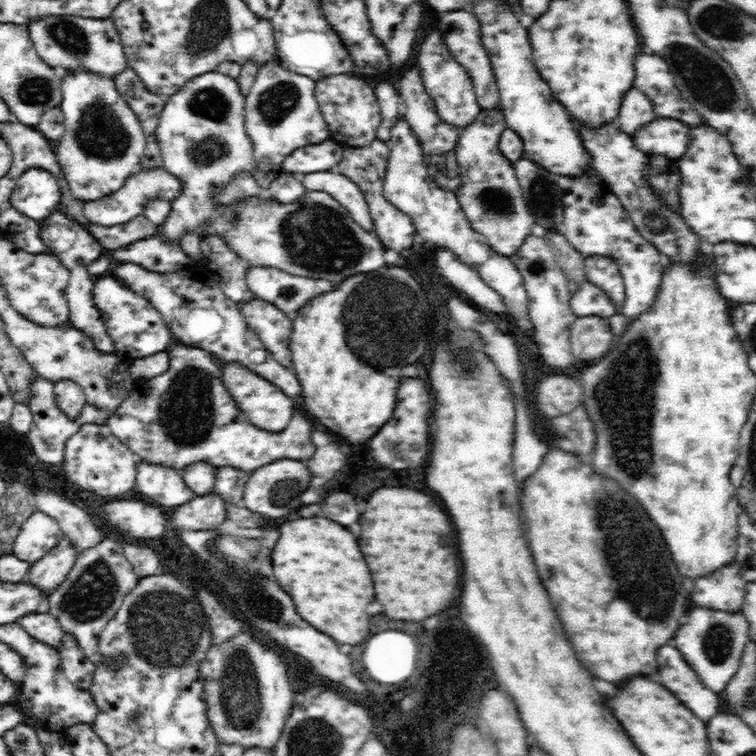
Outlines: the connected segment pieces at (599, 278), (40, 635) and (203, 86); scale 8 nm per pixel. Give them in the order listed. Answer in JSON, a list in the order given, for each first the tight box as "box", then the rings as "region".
[{"box":[584,255,625,312],"region":[[[590,255],[585,259],[584,266],[586,281],[602,288],[616,305],[616,311],[621,312],[625,286],[618,265],[606,256]]]},{"box":[18,613,64,649],"region":[[[30,613],[20,618],[18,623],[32,638],[43,641],[54,649],[59,649],[64,630],[52,614]]]},{"box":[155,72,254,242],"region":[[[205,72],[189,80],[179,91],[171,94],[162,109],[155,138],[161,152],[161,166],[164,170],[178,176],[183,181],[183,194],[172,200],[172,208],[164,224],[157,229],[157,236],[165,242],[178,242],[184,231],[198,231],[204,234],[202,224],[218,218],[222,214],[222,201],[216,194],[222,192],[238,174],[254,174],[254,144],[248,138],[244,125],[244,106],[246,98],[240,95],[238,83],[226,73]]]}]

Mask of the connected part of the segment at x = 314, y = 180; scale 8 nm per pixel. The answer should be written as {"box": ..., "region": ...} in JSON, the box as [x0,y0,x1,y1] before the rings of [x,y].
{"box":[302,172,373,231],"region":[[[312,172],[304,176],[302,184],[308,191],[322,191],[336,200],[347,212],[352,212],[356,224],[368,231],[373,230],[373,220],[359,186],[342,174]]]}

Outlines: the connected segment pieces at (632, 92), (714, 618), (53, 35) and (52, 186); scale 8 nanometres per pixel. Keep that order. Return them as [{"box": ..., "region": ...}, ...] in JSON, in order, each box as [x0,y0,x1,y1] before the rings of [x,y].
[{"box":[616,88,654,134],"region":[[[630,88],[628,96],[624,96],[624,108],[620,108],[620,116],[616,118],[620,131],[632,134],[640,124],[650,120],[654,120],[652,104],[638,88]]]},{"box":[676,608,752,693],"region":[[[696,608],[690,610],[688,622],[676,632],[676,648],[684,652],[684,660],[696,668],[696,676],[712,692],[724,693],[728,682],[738,672],[741,658],[747,644],[752,642],[749,636],[749,624],[741,610],[728,612],[716,609]]]},{"box":[26,17,128,79],"region":[[[46,17],[34,21],[26,29],[38,57],[52,69],[62,68],[66,72],[84,69],[114,79],[118,73],[128,68],[127,56],[120,44],[119,30],[109,18]]]},{"box":[10,167,61,221],"region":[[[32,167],[19,176],[10,204],[22,215],[39,221],[61,205],[60,183],[44,168]]]}]

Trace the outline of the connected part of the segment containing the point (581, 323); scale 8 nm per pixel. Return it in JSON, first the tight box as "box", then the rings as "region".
{"box":[570,316,613,360],"region":[[[598,316],[577,317],[570,328],[571,351],[582,360],[600,358],[608,352],[613,335],[608,319]]]}

